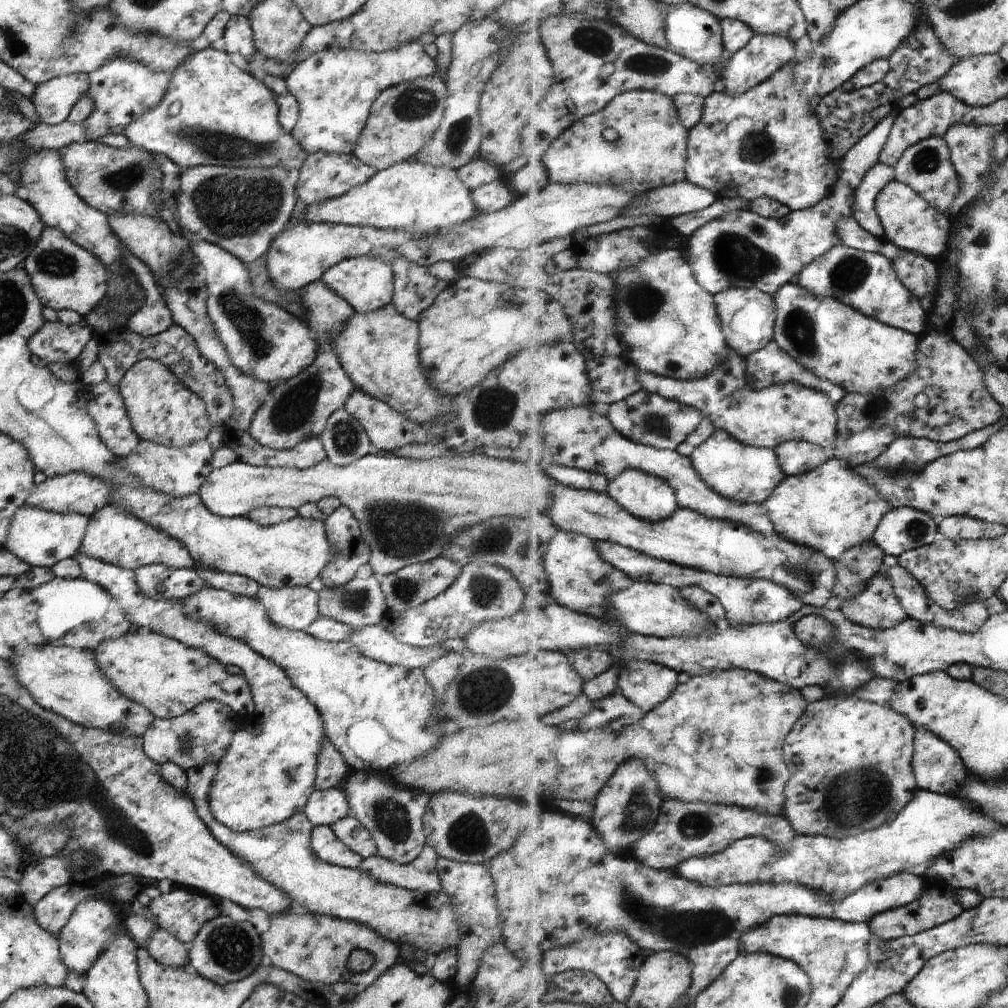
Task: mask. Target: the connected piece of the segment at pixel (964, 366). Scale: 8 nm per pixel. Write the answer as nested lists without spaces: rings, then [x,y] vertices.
[[[929,329],[922,337],[921,353],[918,354],[918,364],[921,365],[918,366],[918,372],[913,374],[912,377],[906,378],[900,386],[894,386],[893,389],[885,390],[881,393],[874,391],[870,394],[848,393],[846,395],[846,398],[844,398],[837,406],[838,438],[836,444],[834,444],[834,454],[836,459],[842,459],[843,461],[849,462],[853,467],[858,468],[864,466],[864,464],[870,464],[870,462],[877,461],[878,458],[880,458],[880,455],[886,452],[886,449],[889,449],[894,442],[898,442],[897,438],[920,437],[943,443],[961,441],[962,438],[968,436],[970,433],[992,426],[1004,418],[1004,414],[1006,414],[1006,410],[1004,410],[1005,406],[1002,406],[1002,403],[998,402],[997,398],[994,398],[994,394],[990,392],[989,386],[986,386],[986,371],[982,370],[982,366],[978,364],[977,359],[975,359],[973,355],[962,346],[958,340],[956,340],[952,332],[944,333],[938,329]]]

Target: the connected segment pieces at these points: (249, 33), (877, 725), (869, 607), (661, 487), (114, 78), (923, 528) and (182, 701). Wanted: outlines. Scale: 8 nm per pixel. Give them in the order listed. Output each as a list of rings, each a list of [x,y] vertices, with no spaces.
[[[231,15],[222,38],[225,40],[225,51],[228,54],[240,54],[248,61],[257,51],[253,41],[253,30],[246,16]]]
[[[829,696],[824,700],[810,704],[805,716],[798,722],[797,728],[786,738],[785,744],[786,762],[789,763],[793,774],[790,784],[786,786],[786,798],[789,801],[786,802],[785,815],[790,819],[798,835],[828,836],[828,838],[853,837],[872,832],[872,830],[876,830],[880,826],[888,824],[888,822],[894,822],[900,816],[902,810],[914,800],[916,793],[920,790],[917,774],[914,772],[917,729],[908,716],[900,714],[889,704],[866,702],[866,700],[860,700],[860,698],[846,698],[845,696]]]
[[[884,566],[880,574],[872,578],[866,592],[856,600],[846,602],[839,610],[850,620],[873,629],[888,630],[904,624],[910,616],[898,598],[887,570]]]
[[[626,470],[610,481],[608,493],[638,518],[662,522],[681,509],[676,490],[666,479],[642,470]]]
[[[112,58],[102,68],[87,74],[87,95],[94,102],[92,114],[84,120],[86,126],[86,141],[96,141],[110,134],[124,134],[130,122],[138,120],[142,114],[154,110],[160,104],[168,86],[171,72],[150,70],[148,66],[136,62],[133,58]]]
[[[893,508],[878,527],[875,541],[887,554],[901,557],[912,549],[934,544],[941,539],[940,520],[924,510]]]
[[[142,631],[128,632],[123,637],[100,642],[93,654],[114,688],[146,707],[154,717],[171,719],[206,700],[222,702],[240,716],[254,712],[251,686],[243,674],[228,673],[223,664],[209,658],[204,650],[184,646],[170,637],[152,631],[146,634]]]

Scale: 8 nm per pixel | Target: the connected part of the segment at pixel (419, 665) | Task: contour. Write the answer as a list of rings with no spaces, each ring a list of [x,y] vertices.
[[[379,624],[357,628],[347,641],[366,658],[408,670],[424,669],[447,653],[440,645],[422,648],[404,644]]]

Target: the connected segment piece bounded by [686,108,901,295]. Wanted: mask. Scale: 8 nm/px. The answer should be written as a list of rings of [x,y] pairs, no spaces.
[[[899,108],[895,109],[841,159],[843,169],[838,188],[825,201],[819,202],[818,206],[792,211],[792,214],[786,219],[766,218],[752,209],[730,212],[706,223],[695,231],[691,235],[686,251],[698,282],[714,295],[732,288],[760,288],[760,290],[775,295],[789,283],[797,281],[807,266],[812,265],[818,258],[825,257],[830,250],[845,244],[845,240],[841,236],[841,224],[846,218],[854,217],[854,204],[856,204],[858,189],[861,188],[870,170],[881,162],[882,153],[885,152],[886,144],[890,140],[900,113]]]

